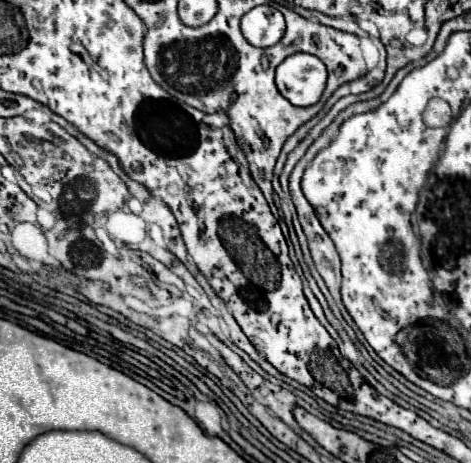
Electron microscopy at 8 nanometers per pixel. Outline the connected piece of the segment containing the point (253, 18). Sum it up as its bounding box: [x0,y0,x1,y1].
[241,5,285,47]

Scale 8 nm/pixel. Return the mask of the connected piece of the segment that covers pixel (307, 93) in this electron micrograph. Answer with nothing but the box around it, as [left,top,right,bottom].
[275,53,327,107]

